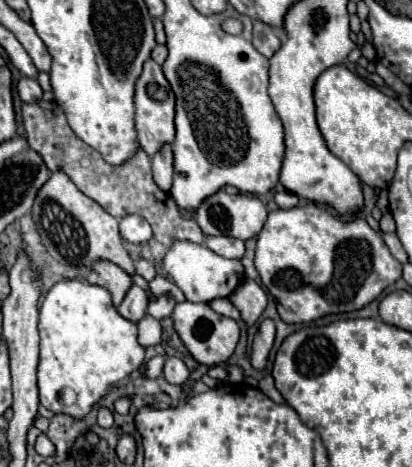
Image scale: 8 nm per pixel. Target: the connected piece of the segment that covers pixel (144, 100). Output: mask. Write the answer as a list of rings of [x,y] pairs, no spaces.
[[[148,59],[142,67],[142,73],[136,81],[136,93],[134,93],[134,109],[136,109],[136,133],[138,143],[148,155],[154,155],[164,141],[174,141],[174,95],[170,89],[170,83],[166,81],[160,65],[152,59]]]

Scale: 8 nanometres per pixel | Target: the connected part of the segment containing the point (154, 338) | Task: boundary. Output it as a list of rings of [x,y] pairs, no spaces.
[[[144,315],[138,321],[138,341],[140,341],[140,345],[144,345],[144,347],[158,345],[162,341],[160,335],[162,335],[162,327],[160,327],[160,323],[154,317]]]

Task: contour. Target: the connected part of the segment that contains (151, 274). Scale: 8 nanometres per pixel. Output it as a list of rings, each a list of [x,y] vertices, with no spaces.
[[[146,259],[136,261],[136,273],[138,273],[138,275],[142,275],[146,281],[152,281],[152,279],[156,277],[156,269],[154,269],[154,265],[152,265],[152,263],[148,263]]]

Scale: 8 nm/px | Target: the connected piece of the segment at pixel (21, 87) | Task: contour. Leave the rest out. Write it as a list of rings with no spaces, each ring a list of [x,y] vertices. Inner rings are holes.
[[[20,77],[16,91],[24,103],[36,103],[36,99],[42,99],[42,89],[36,79],[30,77]]]

